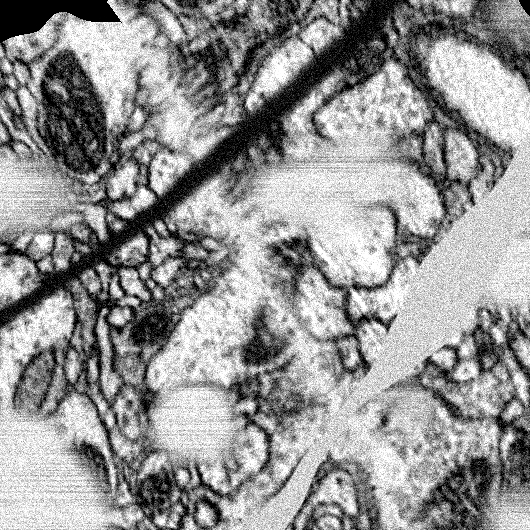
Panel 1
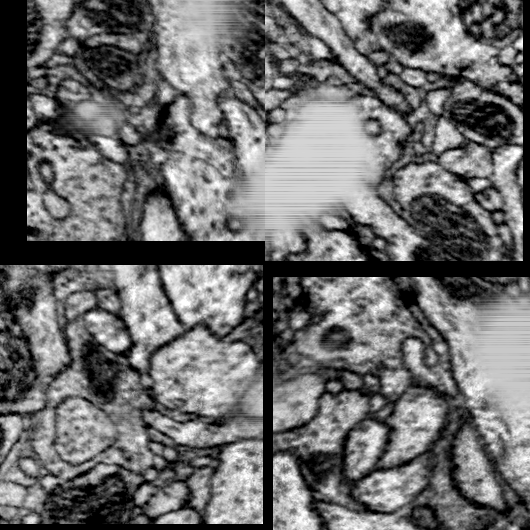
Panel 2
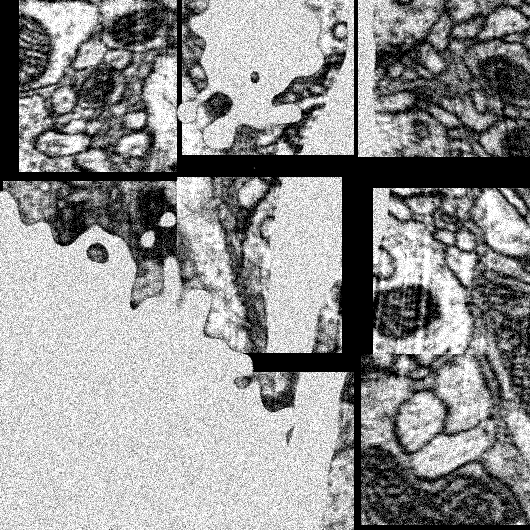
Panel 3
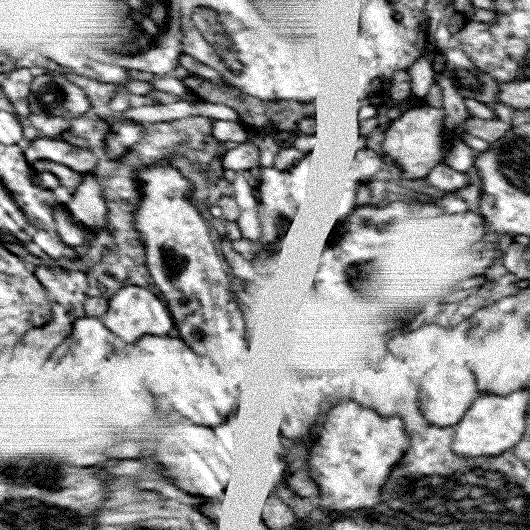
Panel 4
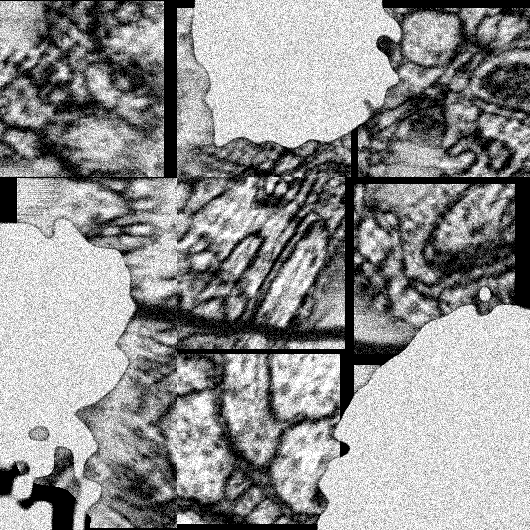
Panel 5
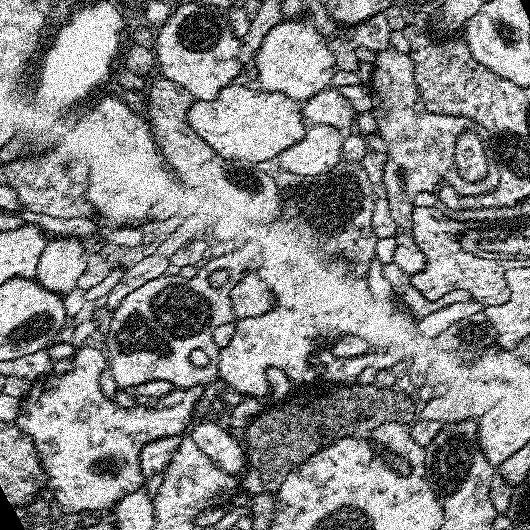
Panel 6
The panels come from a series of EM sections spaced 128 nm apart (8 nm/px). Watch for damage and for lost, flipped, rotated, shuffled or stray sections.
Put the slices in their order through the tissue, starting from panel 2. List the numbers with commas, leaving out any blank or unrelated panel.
2, 3, 1, 4, 5, 6

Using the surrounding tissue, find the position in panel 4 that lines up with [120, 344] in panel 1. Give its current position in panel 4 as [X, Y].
[210, 115]

